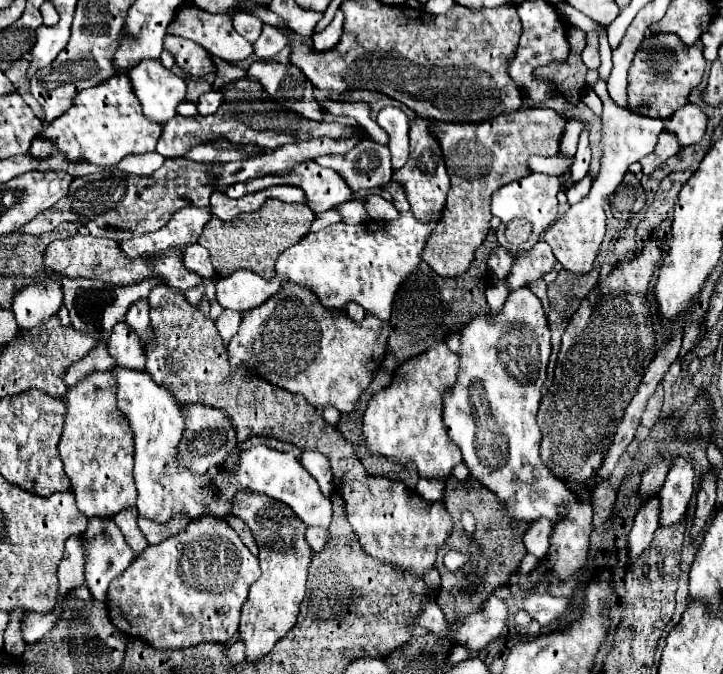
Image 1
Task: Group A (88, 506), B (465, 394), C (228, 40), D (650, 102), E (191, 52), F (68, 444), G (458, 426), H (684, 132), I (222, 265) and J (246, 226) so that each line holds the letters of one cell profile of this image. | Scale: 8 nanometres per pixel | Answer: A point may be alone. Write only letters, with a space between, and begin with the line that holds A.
A F
B G
C
D
E
H
I J

